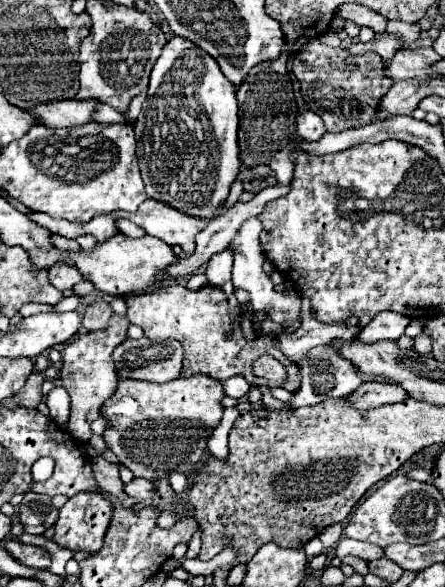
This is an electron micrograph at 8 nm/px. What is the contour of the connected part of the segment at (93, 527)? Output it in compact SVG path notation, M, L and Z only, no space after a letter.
M90 490L80 492L60 508L60 516L54 524L56 530L54 542L74 552L82 550L88 554L96 554L104 542L104 534L110 526L110 520L112 520L112 502L102 492L90 492Z

